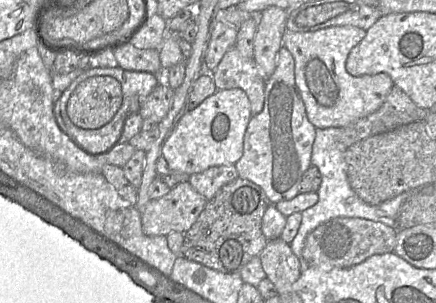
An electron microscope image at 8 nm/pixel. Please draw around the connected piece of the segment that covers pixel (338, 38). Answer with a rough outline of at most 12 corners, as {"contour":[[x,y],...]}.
{"contour":[[355,26],[283,33],[315,128],[378,110],[386,73],[352,76]]}

